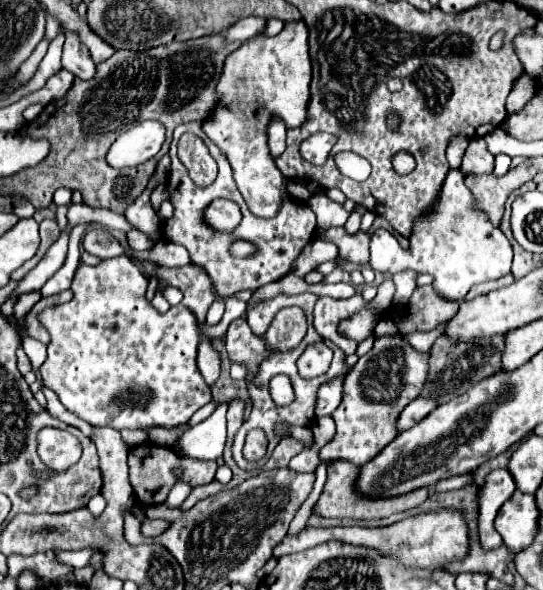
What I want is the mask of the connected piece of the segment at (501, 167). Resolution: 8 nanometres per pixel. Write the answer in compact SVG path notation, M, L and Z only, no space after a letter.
M498 154L495 156L495 163L493 174L501 177L506 174L510 168L511 158L505 154Z

